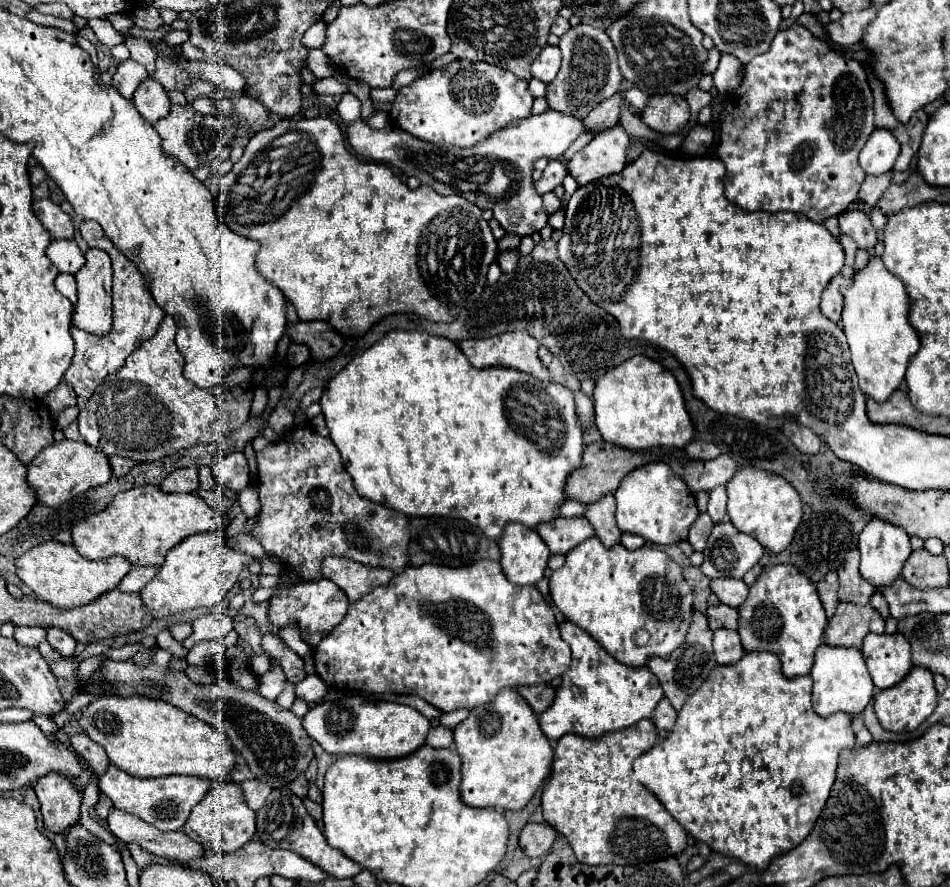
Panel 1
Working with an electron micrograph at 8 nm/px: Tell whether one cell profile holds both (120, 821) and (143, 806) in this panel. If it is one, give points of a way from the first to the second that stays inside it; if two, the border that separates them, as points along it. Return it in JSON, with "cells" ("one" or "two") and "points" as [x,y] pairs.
{"cells":"two","points":[[114,806],[136,815],[144,820],[144,822],[149,822],[162,832],[175,832],[183,829]]}

